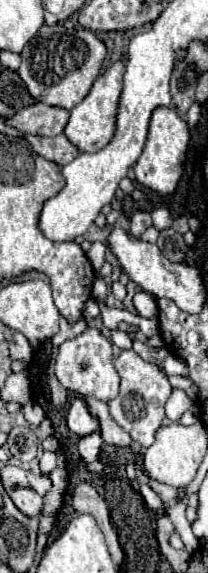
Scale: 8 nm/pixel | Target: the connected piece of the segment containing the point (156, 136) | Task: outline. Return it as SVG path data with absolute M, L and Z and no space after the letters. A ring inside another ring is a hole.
M173 105L171 107L157 107L151 115L149 135L147 135L143 153L133 167L137 183L141 183L143 187L149 187L151 191L157 191L157 193L167 193L167 195L175 193L177 183L183 175L187 147L189 147L189 127L187 127L185 119L177 113L177 109Z

